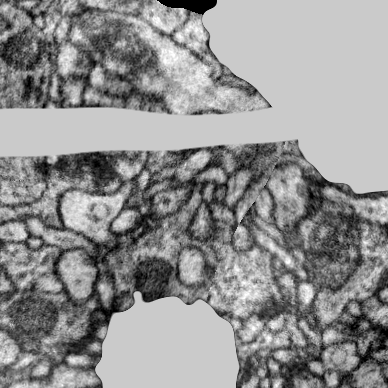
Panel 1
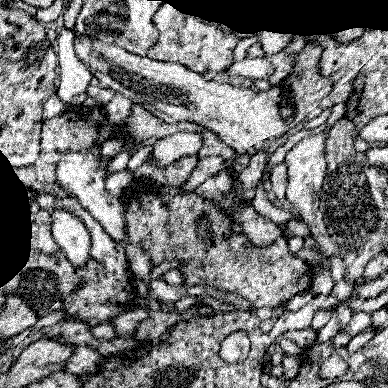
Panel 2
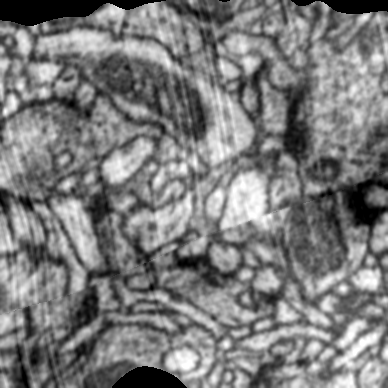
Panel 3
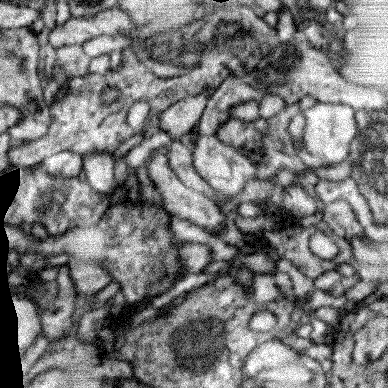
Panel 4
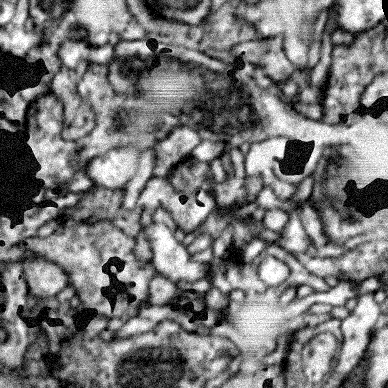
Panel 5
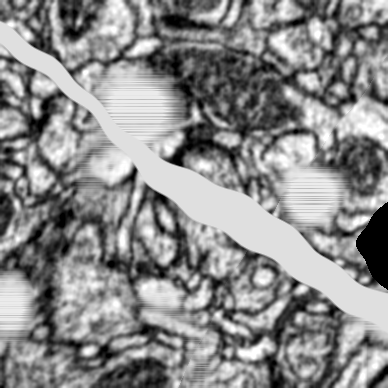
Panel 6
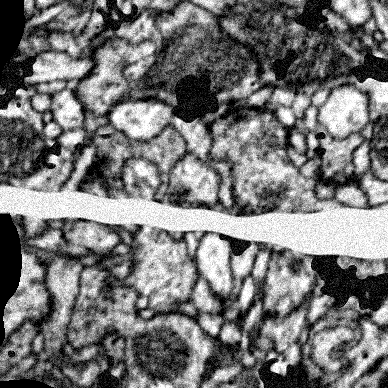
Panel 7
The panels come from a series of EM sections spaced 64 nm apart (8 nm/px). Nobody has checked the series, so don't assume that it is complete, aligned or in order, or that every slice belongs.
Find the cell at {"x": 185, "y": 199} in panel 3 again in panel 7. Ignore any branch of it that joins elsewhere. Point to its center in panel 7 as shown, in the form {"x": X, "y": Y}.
{"x": 192, "y": 183}

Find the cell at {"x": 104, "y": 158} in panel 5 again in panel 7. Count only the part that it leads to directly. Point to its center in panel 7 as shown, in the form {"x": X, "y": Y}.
{"x": 141, "y": 121}

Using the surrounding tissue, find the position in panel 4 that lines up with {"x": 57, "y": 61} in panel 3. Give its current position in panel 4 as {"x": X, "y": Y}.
{"x": 90, "y": 39}

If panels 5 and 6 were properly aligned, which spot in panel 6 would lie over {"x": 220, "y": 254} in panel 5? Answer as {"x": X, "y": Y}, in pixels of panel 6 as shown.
{"x": 199, "y": 281}

